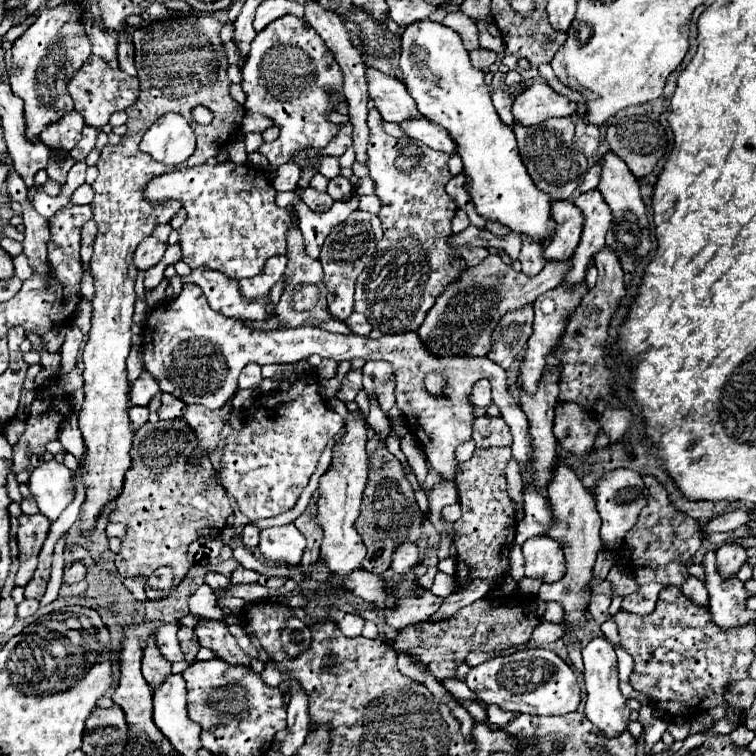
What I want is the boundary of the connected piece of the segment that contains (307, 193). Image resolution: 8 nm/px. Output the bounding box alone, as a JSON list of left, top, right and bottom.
[300,186,334,212]

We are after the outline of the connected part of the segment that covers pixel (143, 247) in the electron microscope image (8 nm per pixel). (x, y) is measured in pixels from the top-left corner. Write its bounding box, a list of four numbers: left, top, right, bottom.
[134,236,168,270]

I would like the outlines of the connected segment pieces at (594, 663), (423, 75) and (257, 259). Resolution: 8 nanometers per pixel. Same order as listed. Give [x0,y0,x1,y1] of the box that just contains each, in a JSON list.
[[582,638,630,736],[400,20,556,242],[144,162,296,280]]

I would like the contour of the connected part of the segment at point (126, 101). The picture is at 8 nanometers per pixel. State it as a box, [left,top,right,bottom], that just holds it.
[70,54,140,128]

